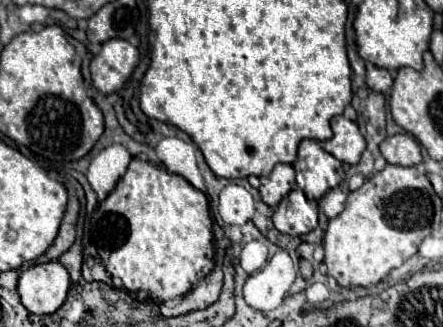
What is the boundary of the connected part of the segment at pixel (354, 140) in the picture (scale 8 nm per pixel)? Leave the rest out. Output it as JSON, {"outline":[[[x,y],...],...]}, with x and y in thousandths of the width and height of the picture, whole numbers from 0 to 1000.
{"outline":[[[761,352],[747,364],[747,394],[752,394],[752,419],[729,437],[729,456],[752,480],[761,480],[765,492],[801,505],[815,468],[824,462],[824,425],[810,407],[806,376],[788,370],[774,352]]]}

